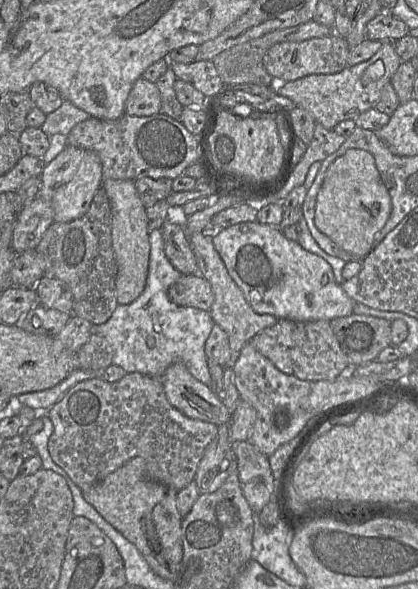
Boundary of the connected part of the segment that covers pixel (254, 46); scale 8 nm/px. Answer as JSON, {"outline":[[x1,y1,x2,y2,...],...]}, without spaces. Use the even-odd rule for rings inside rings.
{"outline":[[312,19,306,23,285,29,275,30,261,37,237,44,219,53,213,59,213,63,225,86,233,86,244,83,271,86,273,77,267,72,263,62,264,55,269,48,282,42,301,42,311,38,324,37,332,32,332,28,320,24]]}

